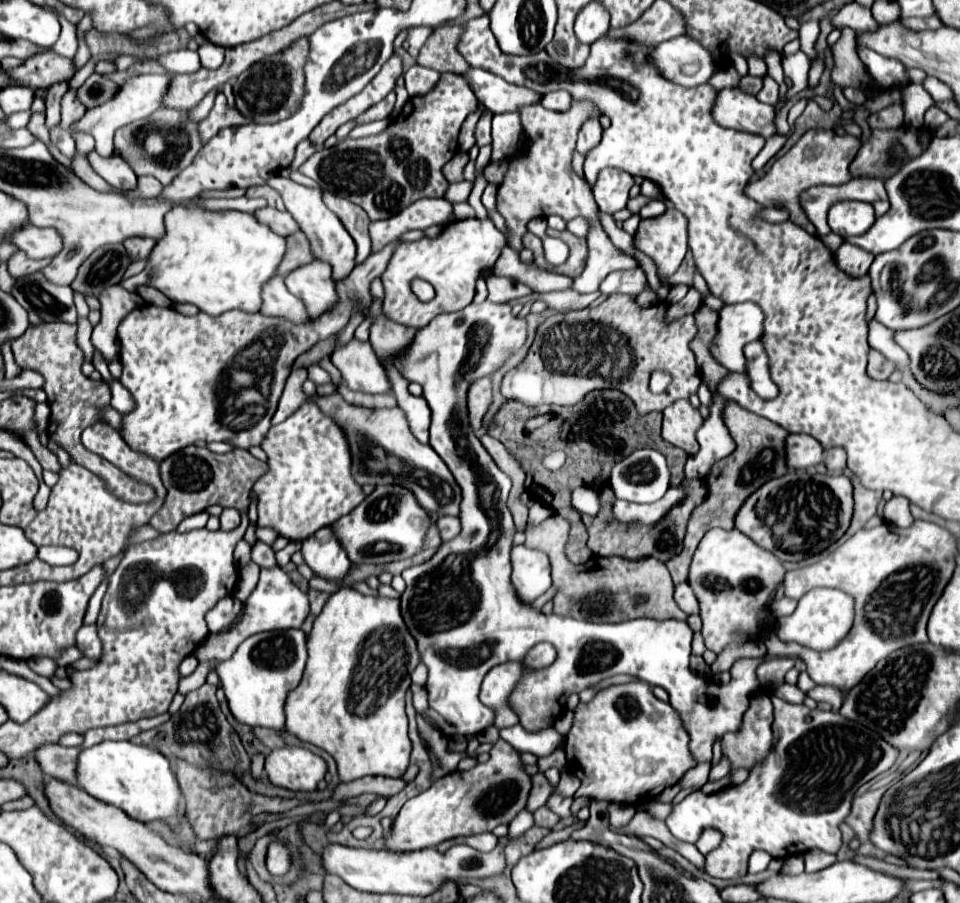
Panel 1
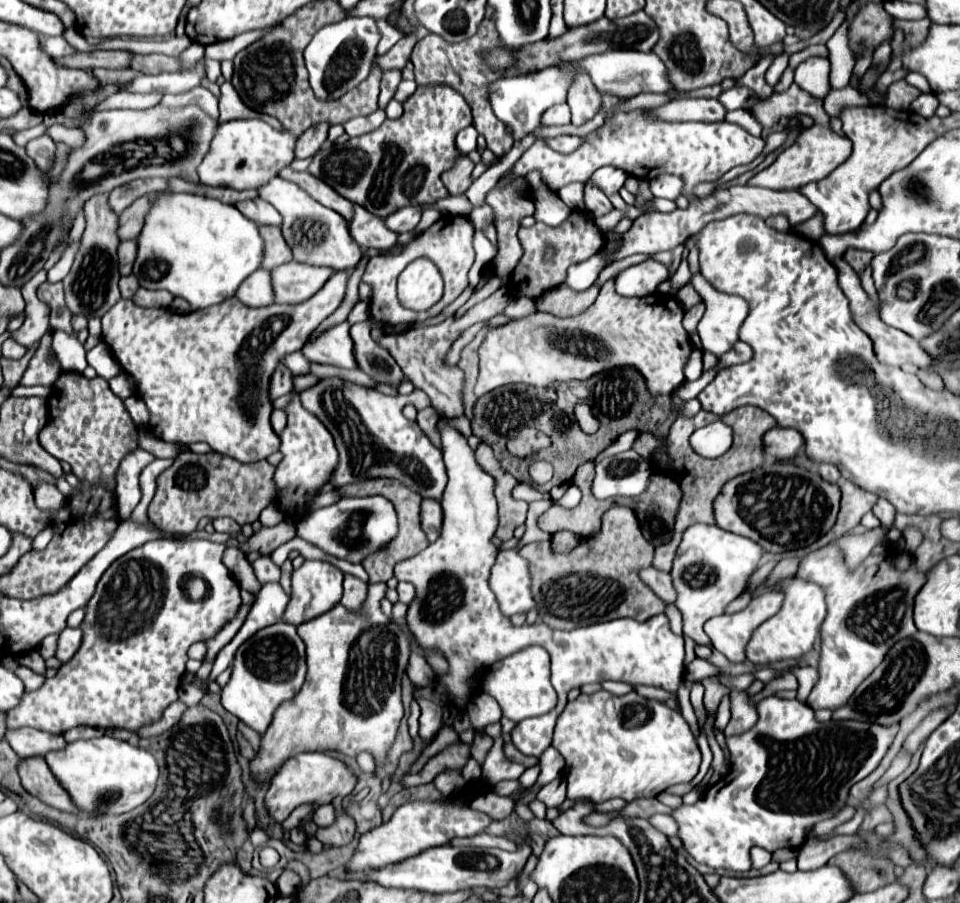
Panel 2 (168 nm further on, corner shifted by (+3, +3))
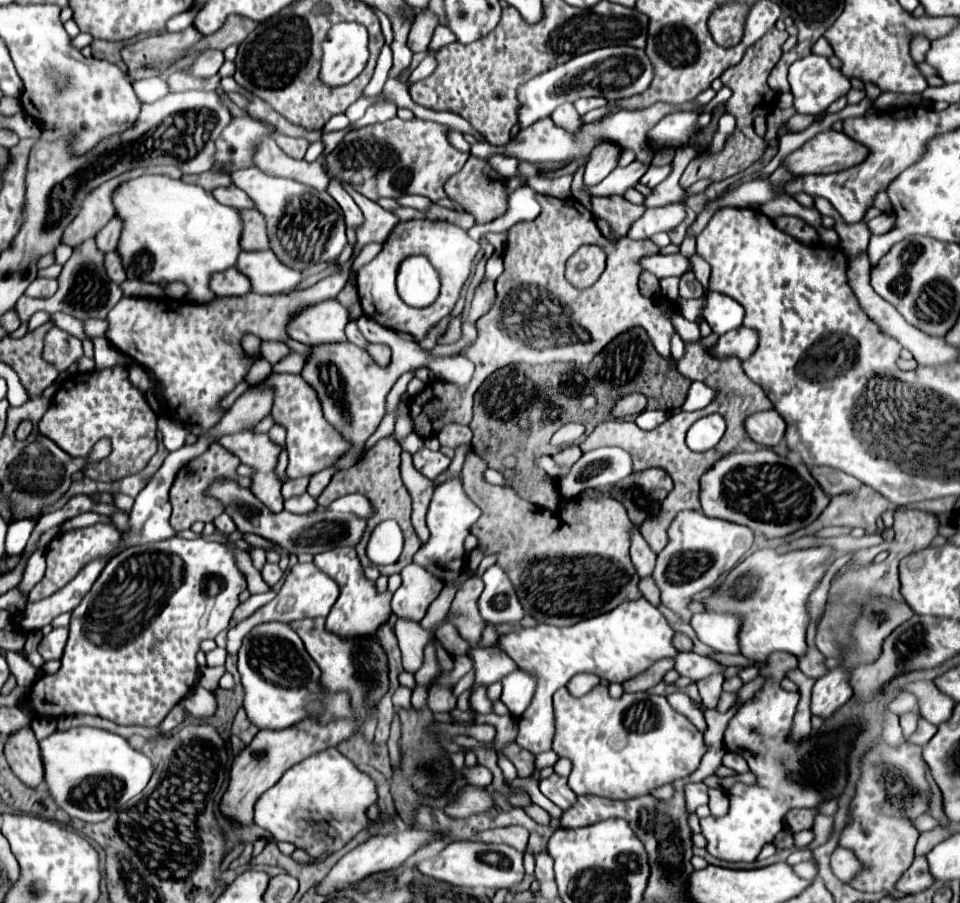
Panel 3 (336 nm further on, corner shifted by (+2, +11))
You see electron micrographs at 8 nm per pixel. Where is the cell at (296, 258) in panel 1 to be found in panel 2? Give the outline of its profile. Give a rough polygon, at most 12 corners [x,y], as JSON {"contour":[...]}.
{"contour":[[259,227],[265,239],[263,269],[293,261],[279,227]]}

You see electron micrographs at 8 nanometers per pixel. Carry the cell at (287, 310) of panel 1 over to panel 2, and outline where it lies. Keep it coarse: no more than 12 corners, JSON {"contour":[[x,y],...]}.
{"contour":[[259,269],[237,289],[249,307],[273,305],[271,273]]}

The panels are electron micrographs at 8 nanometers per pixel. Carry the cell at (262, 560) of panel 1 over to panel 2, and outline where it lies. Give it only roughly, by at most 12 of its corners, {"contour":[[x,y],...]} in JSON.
{"contour":[[269,555],[253,561],[259,583],[279,581],[279,567]]}

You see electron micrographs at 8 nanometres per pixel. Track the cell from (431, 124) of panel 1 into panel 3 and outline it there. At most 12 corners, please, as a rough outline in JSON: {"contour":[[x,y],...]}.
{"contour":[[390,119],[354,129],[330,177],[372,201],[446,197],[470,157],[444,125]]}

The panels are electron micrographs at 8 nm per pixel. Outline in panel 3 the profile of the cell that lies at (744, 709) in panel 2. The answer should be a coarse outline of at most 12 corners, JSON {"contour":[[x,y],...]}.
{"contour":[[714,673],[700,679],[702,703],[716,709],[722,693],[722,675]]}

